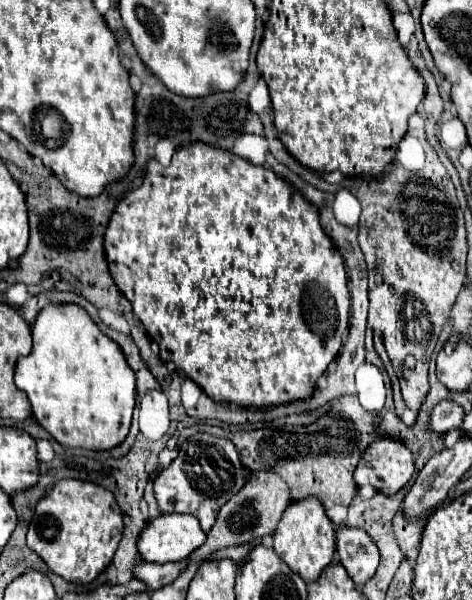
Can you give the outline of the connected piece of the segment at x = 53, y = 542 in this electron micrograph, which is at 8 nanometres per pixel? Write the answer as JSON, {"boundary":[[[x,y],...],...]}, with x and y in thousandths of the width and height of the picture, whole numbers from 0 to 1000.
{"boundary":[[[129,798],[100,828],[87,832],[57,888],[57,908],[112,948],[112,955],[155,972],[193,972],[235,938],[261,888],[261,855],[235,818],[163,798]]]}

